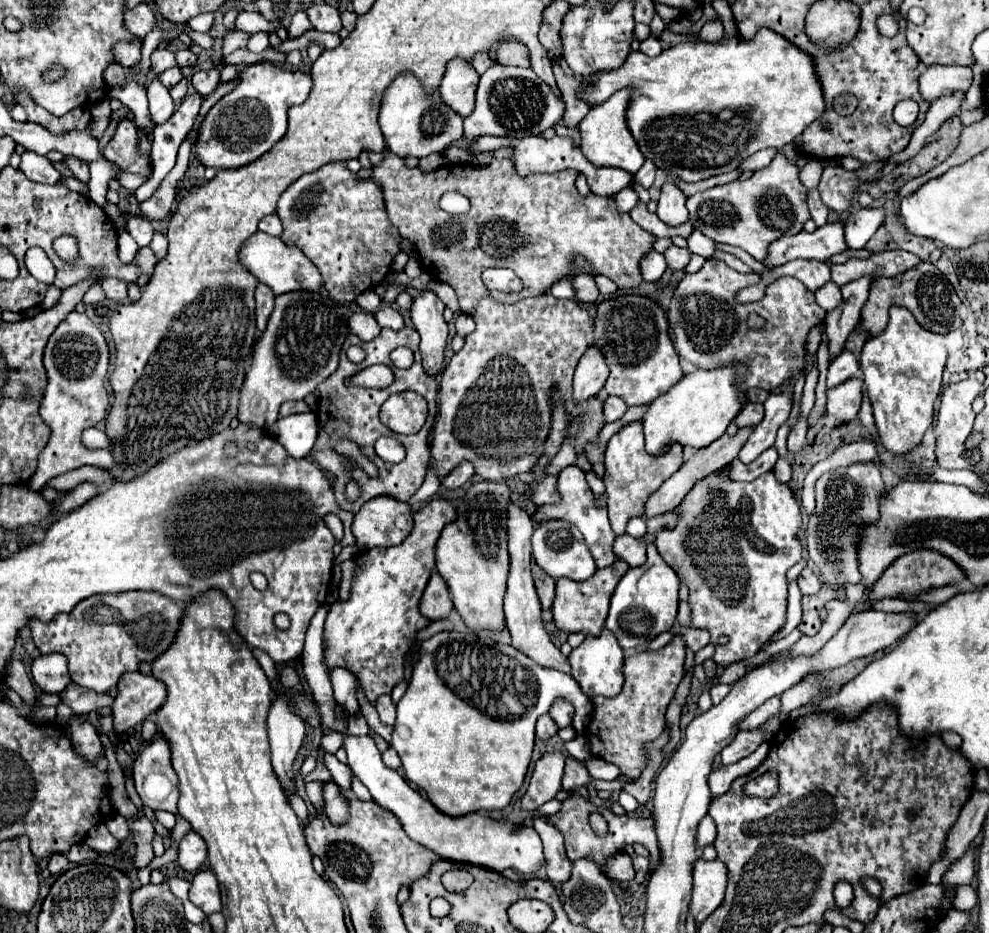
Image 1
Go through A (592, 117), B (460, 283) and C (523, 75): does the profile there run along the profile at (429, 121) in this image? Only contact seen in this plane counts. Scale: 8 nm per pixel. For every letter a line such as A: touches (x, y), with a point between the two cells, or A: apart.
A: apart
B: touches (396, 154)
C: touches (463, 127)

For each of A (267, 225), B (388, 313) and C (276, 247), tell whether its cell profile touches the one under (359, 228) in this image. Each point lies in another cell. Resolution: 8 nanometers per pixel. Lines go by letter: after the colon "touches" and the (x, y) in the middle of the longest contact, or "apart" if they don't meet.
A: touches (280, 222)
B: apart
C: touches (306, 256)

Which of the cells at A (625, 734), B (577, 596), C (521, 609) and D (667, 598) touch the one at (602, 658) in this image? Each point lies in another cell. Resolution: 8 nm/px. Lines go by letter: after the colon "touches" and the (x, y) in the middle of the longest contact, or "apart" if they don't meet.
A: touches (621, 688)
B: touches (595, 635)
C: touches (569, 663)
D: touches (615, 637)

